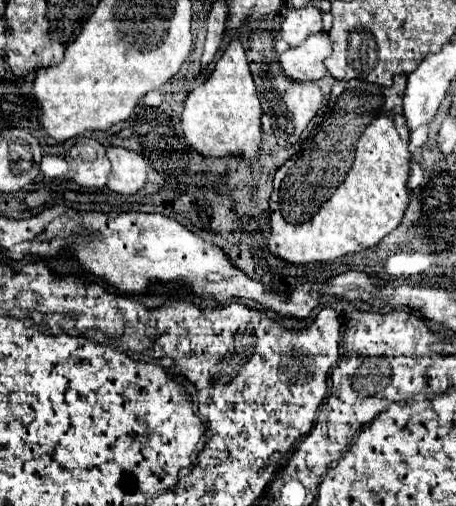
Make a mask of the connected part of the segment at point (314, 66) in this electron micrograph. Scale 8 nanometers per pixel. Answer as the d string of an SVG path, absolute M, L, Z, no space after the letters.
M330 32L310 34L300 46L288 48L280 54L280 66L284 74L296 80L318 80L326 76L324 60L330 56L332 40Z

